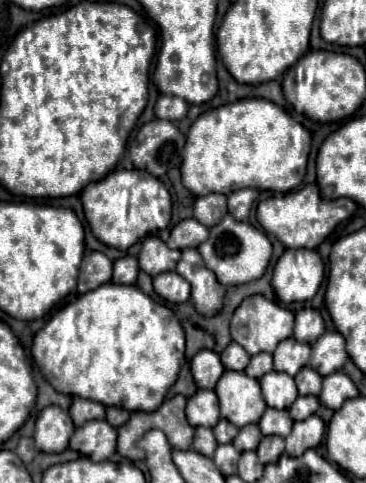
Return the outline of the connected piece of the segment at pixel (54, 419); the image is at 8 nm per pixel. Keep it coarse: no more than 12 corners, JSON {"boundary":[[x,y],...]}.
{"boundary":[[45,407],[35,421],[35,447],[59,453],[75,425],[67,411]]}

